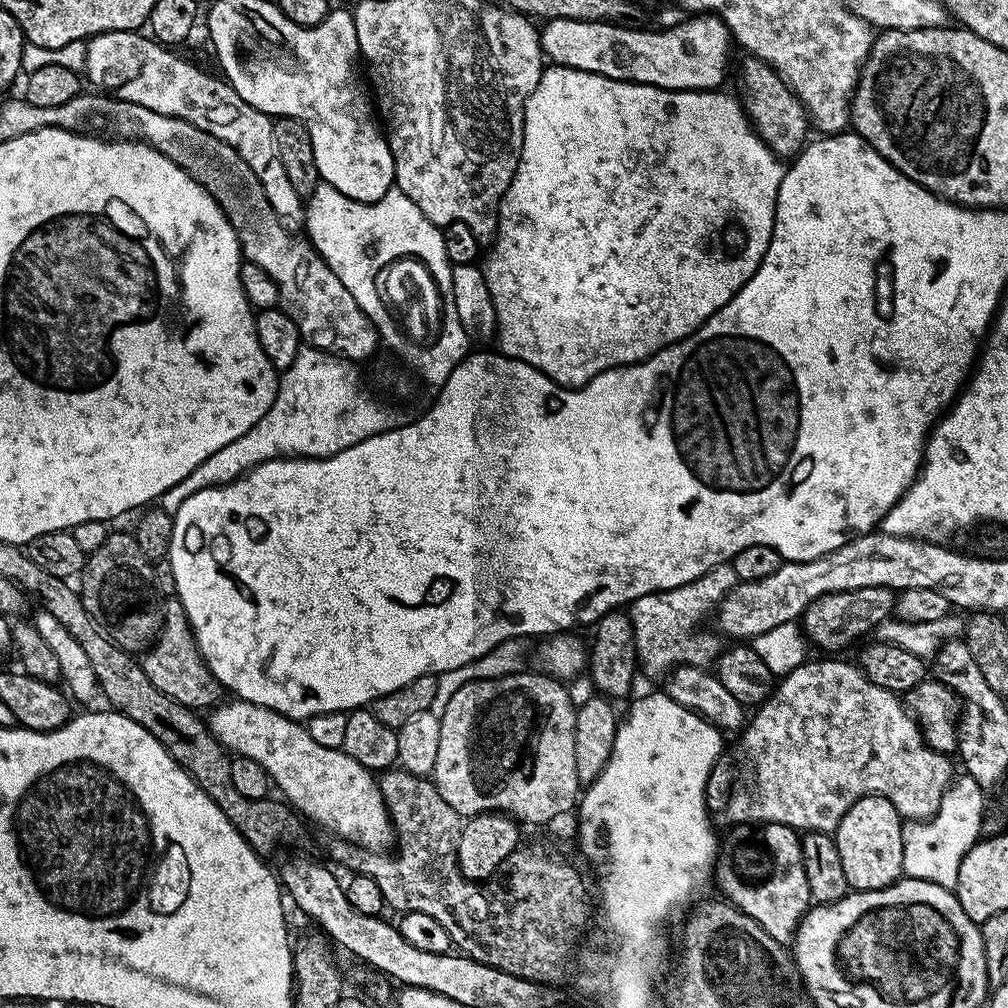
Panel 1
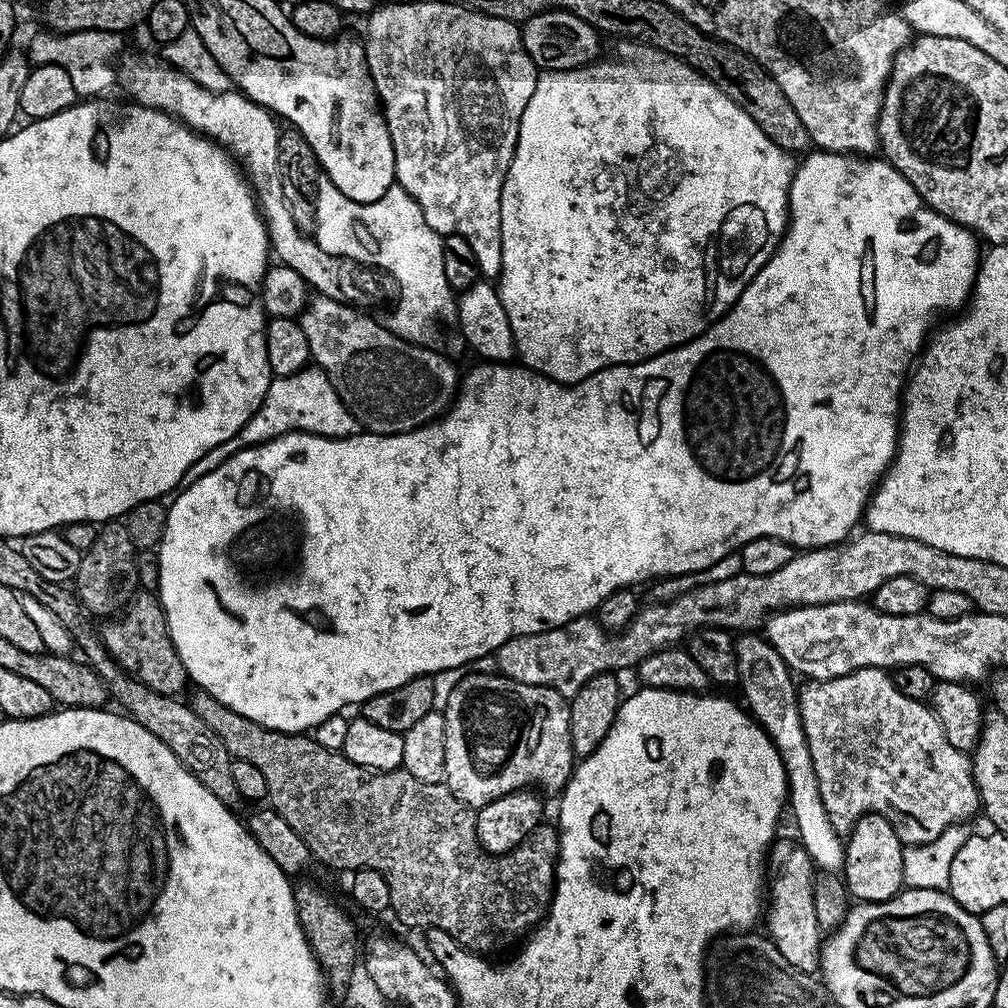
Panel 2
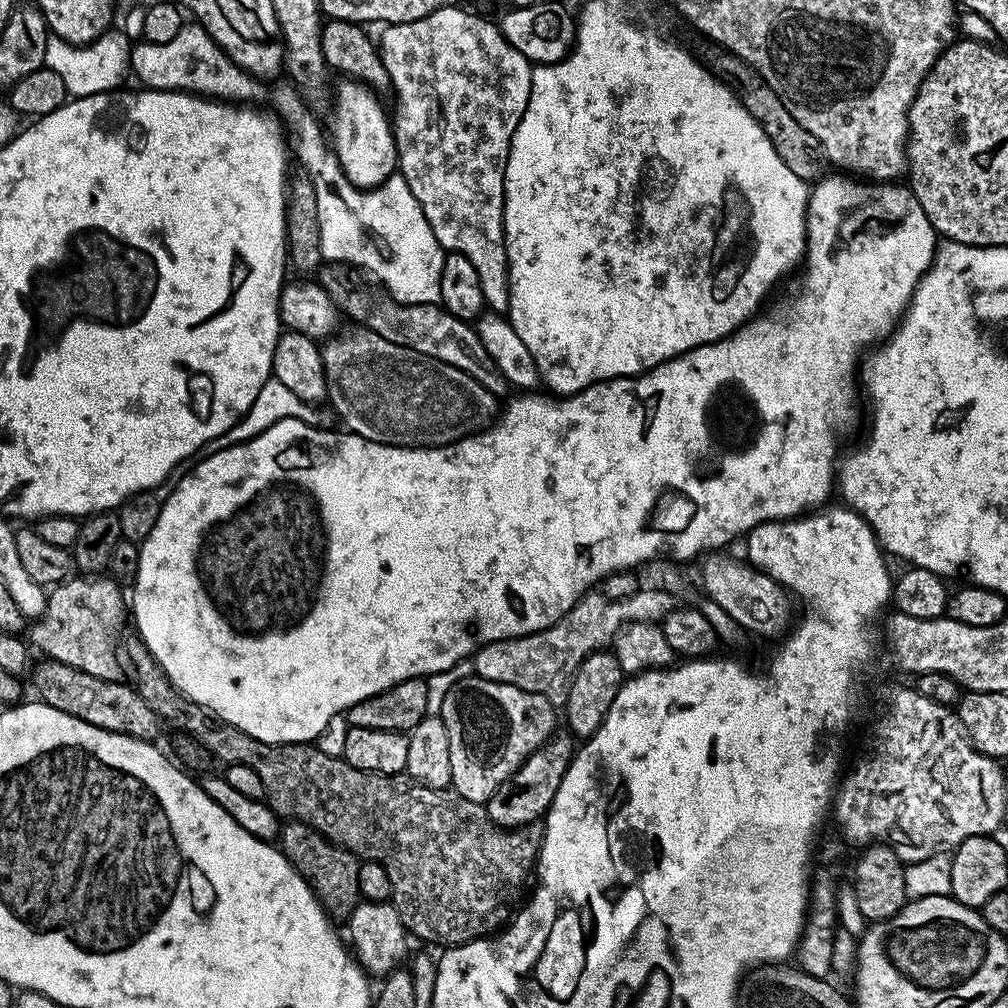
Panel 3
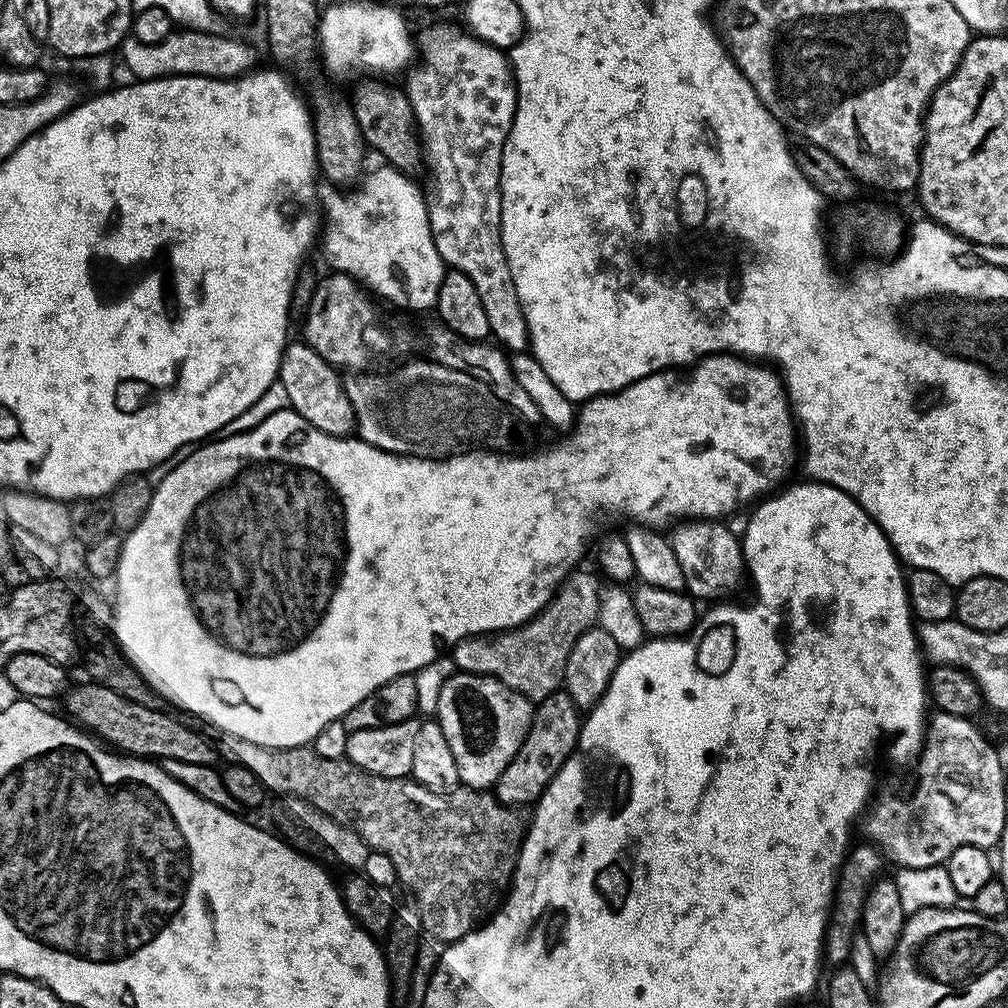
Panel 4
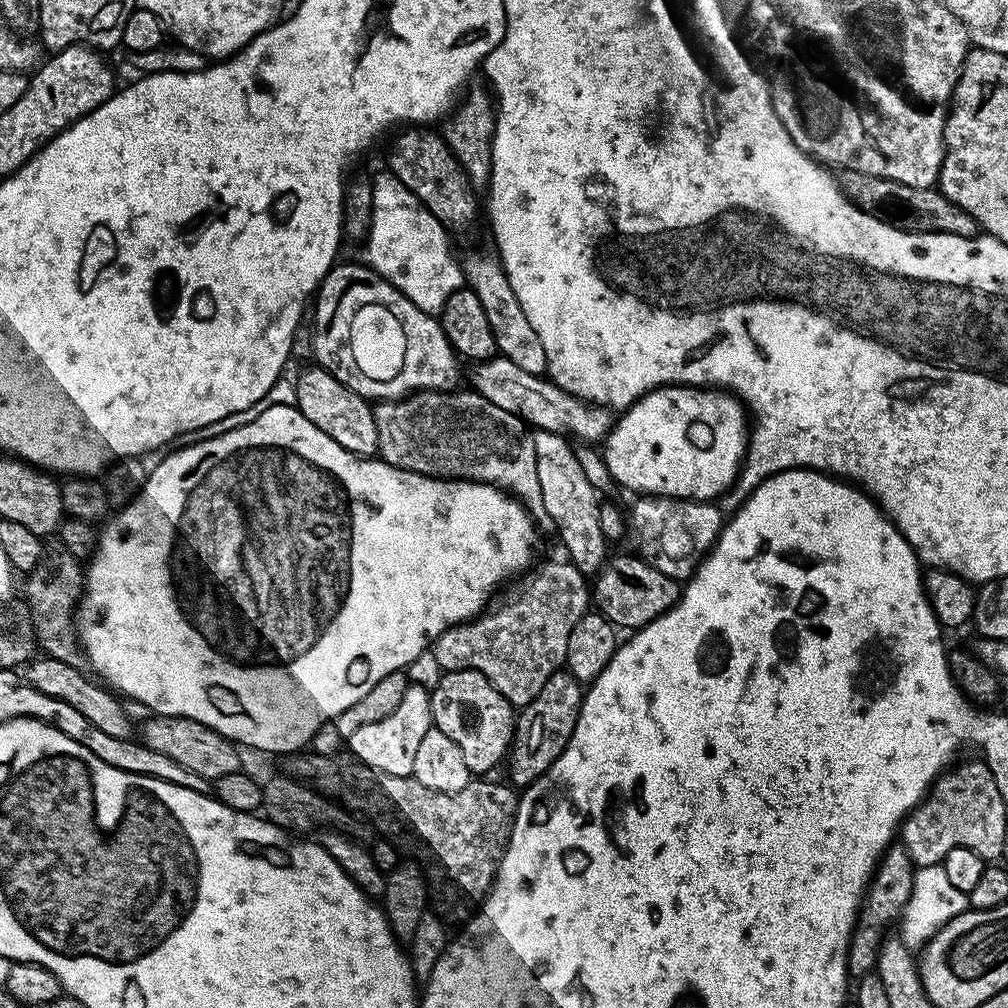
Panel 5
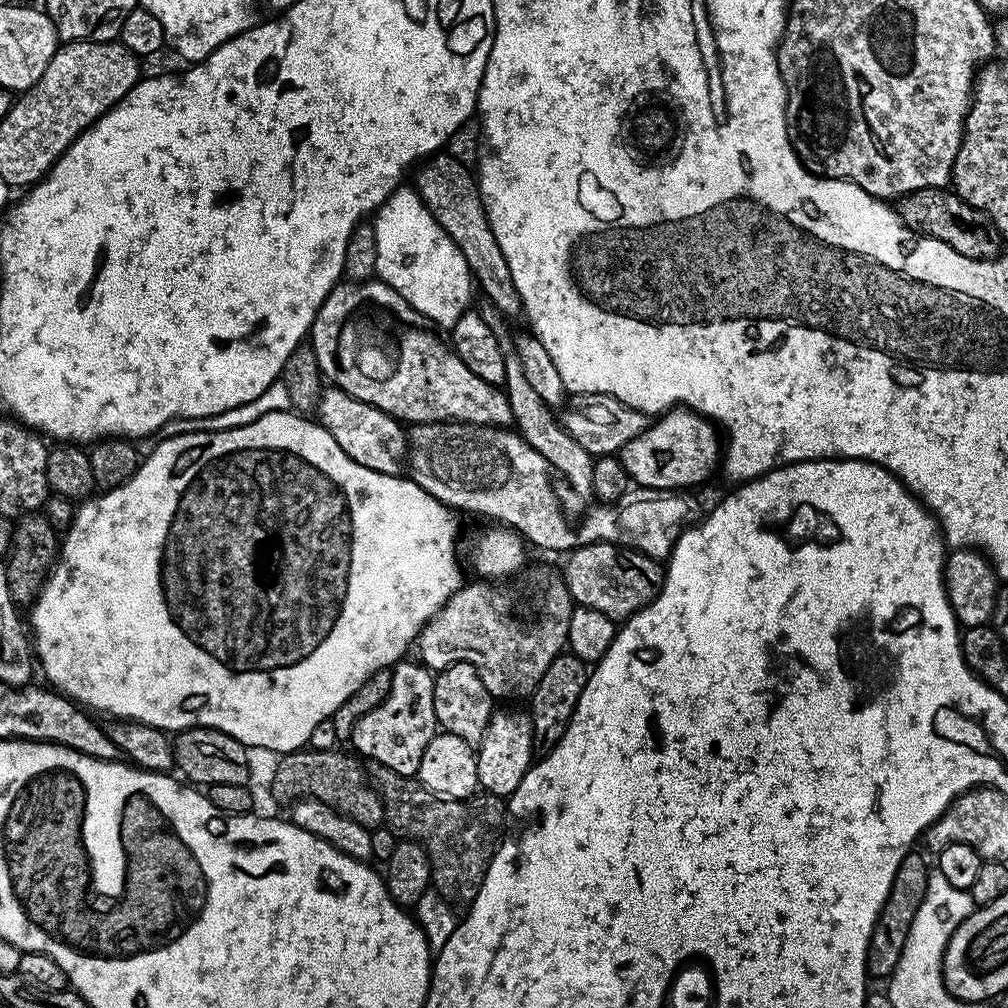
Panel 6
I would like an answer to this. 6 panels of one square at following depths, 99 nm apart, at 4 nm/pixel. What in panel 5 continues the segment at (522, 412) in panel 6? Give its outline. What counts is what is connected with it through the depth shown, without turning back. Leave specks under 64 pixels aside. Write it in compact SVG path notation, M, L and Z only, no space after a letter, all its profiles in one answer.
M533 431L535 465L538 466L538 482L542 489L543 508L552 526L560 531L560 538L569 554L569 561L586 578L595 577L608 560L608 538L599 525L599 494L587 481L582 466L578 463L575 447L571 441L552 431Z

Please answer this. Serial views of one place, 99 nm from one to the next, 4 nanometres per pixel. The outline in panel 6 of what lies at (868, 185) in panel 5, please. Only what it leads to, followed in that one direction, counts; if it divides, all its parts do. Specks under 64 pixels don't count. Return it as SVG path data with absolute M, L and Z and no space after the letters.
M923 188L914 190L909 196L899 197L898 213L901 222L911 232L946 242L946 246L958 250L958 254L966 258L991 260L999 257L1002 251L1002 237L992 219L948 188Z

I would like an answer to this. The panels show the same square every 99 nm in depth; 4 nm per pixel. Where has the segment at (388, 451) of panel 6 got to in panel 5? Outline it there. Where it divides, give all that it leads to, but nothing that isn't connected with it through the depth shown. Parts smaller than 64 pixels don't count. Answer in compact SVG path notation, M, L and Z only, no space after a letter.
M311 367L300 377L295 377L296 407L303 416L310 418L310 422L314 422L314 426L318 426L318 430L322 430L322 434L334 438L338 446L350 450L361 458L375 457L380 443L378 426L372 413L373 405L354 390L342 386L342 382L338 382L338 378L331 376L325 368Z

